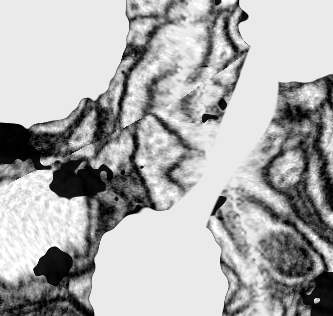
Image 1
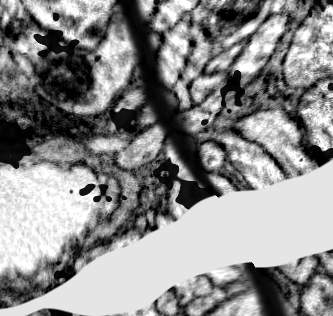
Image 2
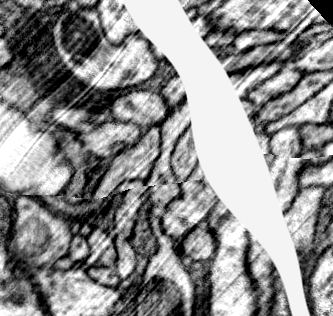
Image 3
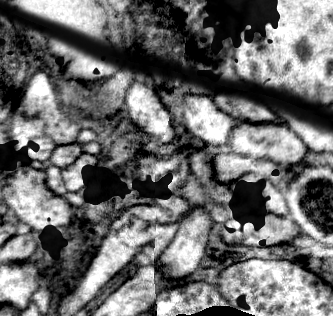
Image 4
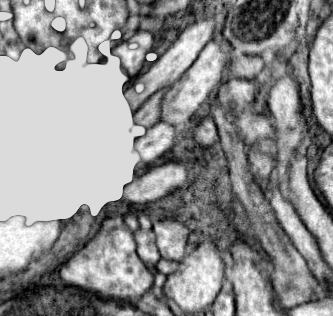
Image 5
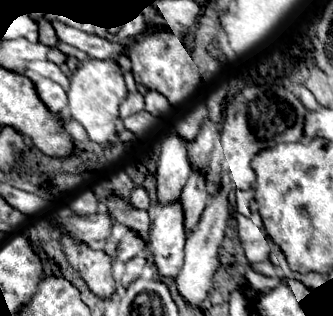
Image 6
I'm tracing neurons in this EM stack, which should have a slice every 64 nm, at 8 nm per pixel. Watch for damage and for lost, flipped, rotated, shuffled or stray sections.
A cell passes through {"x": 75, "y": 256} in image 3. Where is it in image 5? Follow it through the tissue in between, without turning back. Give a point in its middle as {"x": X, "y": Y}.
{"x": 147, "y": 250}

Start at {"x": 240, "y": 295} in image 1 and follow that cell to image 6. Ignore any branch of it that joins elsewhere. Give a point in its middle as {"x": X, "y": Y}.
{"x": 133, "y": 100}

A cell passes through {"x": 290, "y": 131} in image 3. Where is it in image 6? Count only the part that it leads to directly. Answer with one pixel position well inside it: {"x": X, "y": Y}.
{"x": 129, "y": 247}

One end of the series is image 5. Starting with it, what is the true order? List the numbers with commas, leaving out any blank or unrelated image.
5, 6, 4, 2, 1, 3

